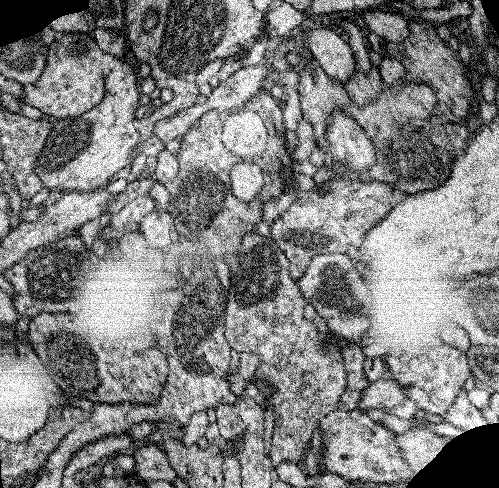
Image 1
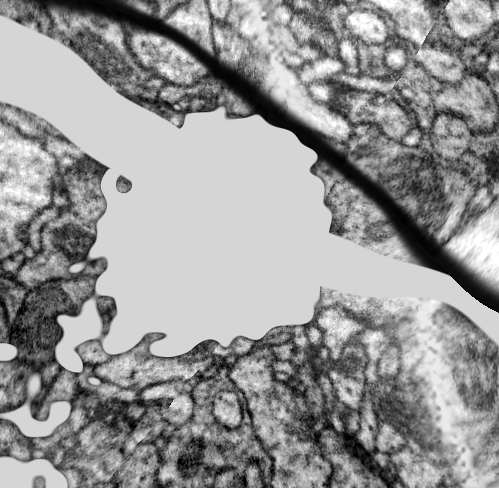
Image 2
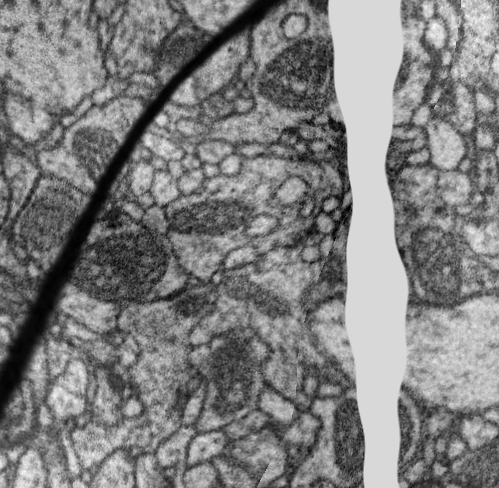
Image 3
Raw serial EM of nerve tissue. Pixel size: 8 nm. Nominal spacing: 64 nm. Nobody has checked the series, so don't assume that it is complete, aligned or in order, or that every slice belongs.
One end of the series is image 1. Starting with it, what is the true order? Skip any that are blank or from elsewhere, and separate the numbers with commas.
1, 3, 2

